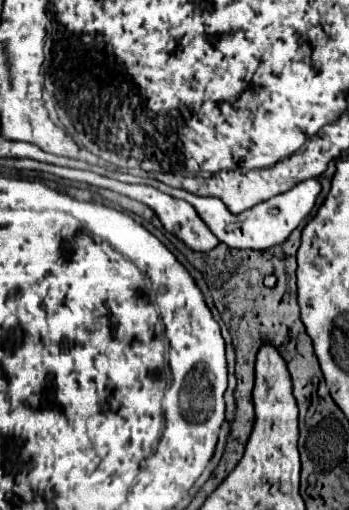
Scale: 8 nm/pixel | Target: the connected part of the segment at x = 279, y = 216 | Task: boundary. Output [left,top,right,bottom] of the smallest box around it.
[143,178,321,250]

